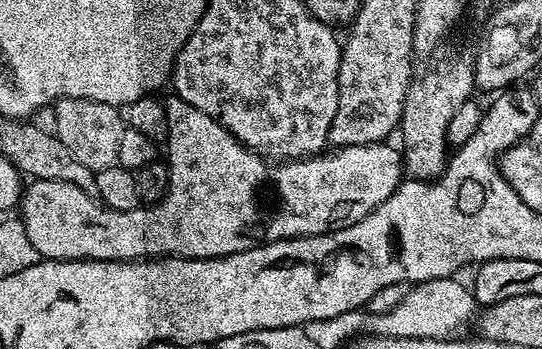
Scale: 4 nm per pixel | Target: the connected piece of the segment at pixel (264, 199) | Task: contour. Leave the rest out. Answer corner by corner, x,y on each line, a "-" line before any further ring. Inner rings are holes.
175,94
164,101
167,114
167,145
169,144
169,160
167,159
167,187
165,195
152,206
139,206
135,210
120,212
105,207
100,200
85,192
71,182
55,182
54,180
33,180
24,185
19,205
19,219
27,230
27,238
31,238
31,246
35,246
38,257
46,260
147,260
159,256
186,256
188,260
210,260
216,256
230,256
248,248
256,248
258,244
274,244
276,240
298,240
301,236
322,236
328,232
338,232
371,214
399,187
403,179
403,156
392,148
392,143
353,144
350,148
339,148
330,151
330,156
318,154
312,158
289,158
284,162
270,162
266,157
258,156
250,148
235,139
224,126
215,122
203,110
195,110
191,102
183,102

